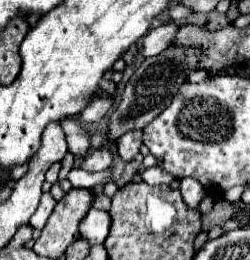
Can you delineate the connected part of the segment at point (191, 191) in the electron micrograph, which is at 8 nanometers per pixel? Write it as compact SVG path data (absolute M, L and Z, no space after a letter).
M191 177L182 179L182 185L180 185L181 195L188 207L191 209L197 209L204 197L204 187L200 183Z

